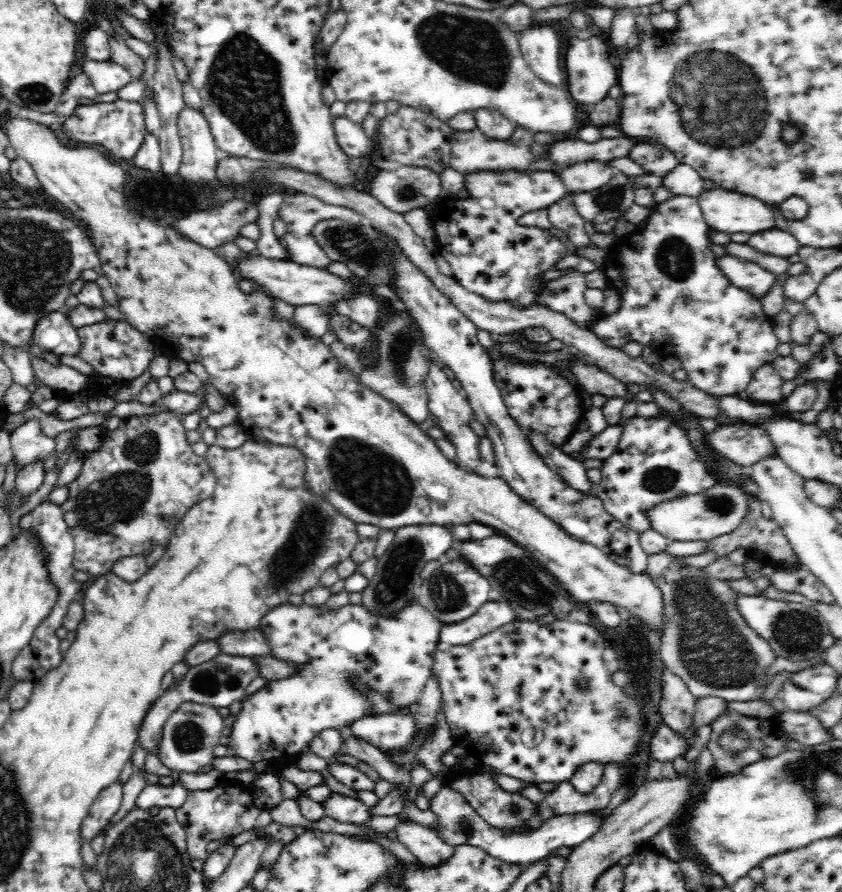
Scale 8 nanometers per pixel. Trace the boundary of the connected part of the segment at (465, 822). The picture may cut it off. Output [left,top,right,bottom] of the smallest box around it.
[429,785,603,866]

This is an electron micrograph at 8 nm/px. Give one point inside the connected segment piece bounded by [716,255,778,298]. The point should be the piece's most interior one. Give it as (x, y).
(751, 278)

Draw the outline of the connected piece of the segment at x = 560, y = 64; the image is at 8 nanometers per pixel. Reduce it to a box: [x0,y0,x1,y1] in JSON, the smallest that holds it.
[519,23,567,87]

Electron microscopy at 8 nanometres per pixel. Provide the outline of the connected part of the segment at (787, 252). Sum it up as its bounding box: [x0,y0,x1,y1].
[747,228,801,259]

